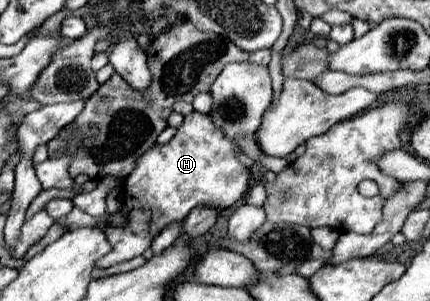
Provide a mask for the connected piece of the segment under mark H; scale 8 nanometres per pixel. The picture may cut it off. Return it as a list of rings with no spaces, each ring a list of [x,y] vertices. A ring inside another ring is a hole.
[[[191,111],[185,115],[175,137],[165,145],[153,145],[143,157],[139,157],[133,173],[123,185],[123,209],[127,217],[125,227],[105,227],[113,249],[97,261],[97,267],[109,267],[121,261],[129,261],[143,255],[151,245],[151,239],[169,223],[181,221],[197,205],[231,207],[243,199],[249,189],[249,169],[239,161],[241,147],[231,141],[221,129],[215,129],[211,115]]]

